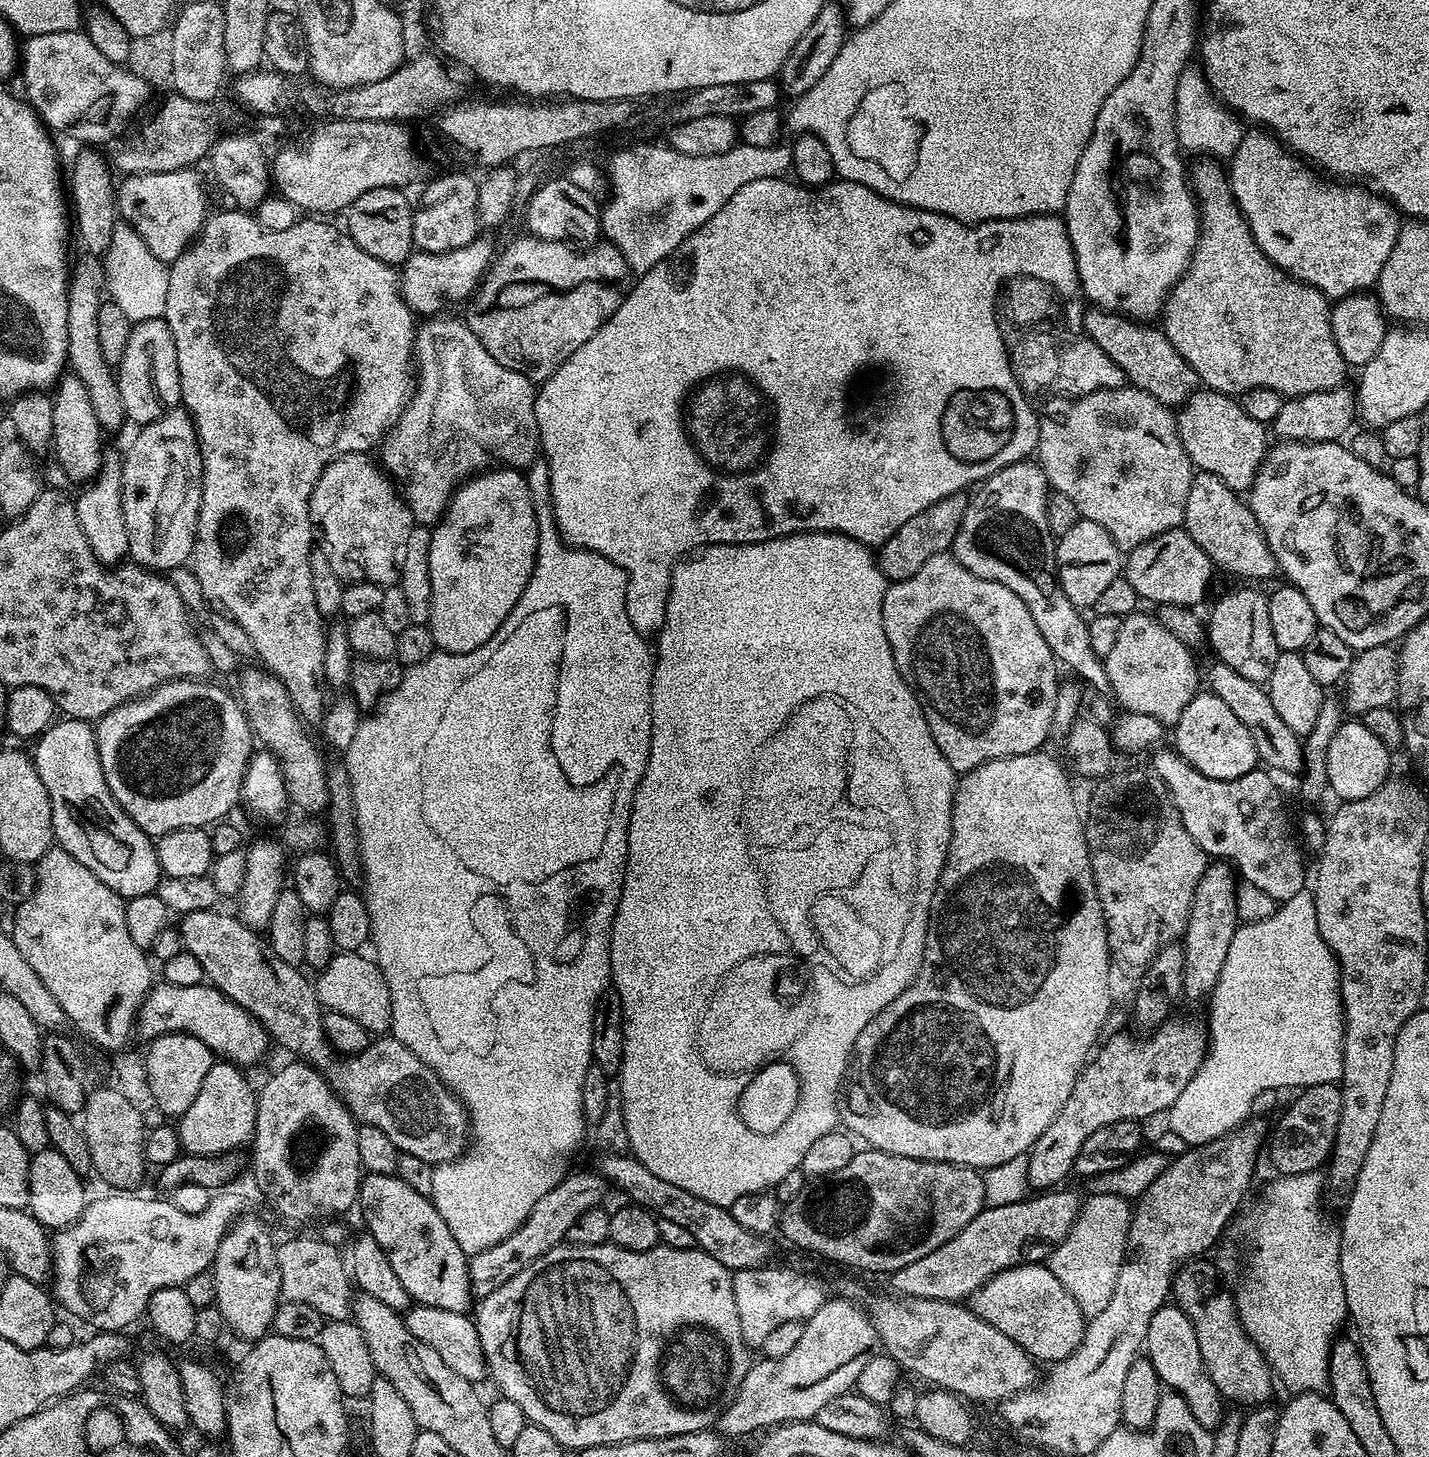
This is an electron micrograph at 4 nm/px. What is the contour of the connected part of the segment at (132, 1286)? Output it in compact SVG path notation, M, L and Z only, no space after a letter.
M128 1190L112 1194L116 1196L100 1196L93 1204L91 1201L74 1223L68 1228L59 1229L51 1237L51 1275L54 1280L56 1276L55 1303L61 1309L64 1307L70 1315L88 1320L89 1326L96 1332L123 1333L123 1328L130 1327L139 1316L141 1319L147 1313L148 1300L155 1292L163 1288L181 1287L190 1282L194 1274L202 1274L211 1269L212 1260L216 1257L224 1235L245 1211L243 1202L228 1191L232 1190L213 1195L201 1213L180 1210L168 1198L147 1200Z

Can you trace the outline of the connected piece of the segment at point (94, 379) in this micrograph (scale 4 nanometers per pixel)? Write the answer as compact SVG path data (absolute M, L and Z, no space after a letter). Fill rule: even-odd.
M84 260L71 269L68 278L68 362L76 377L86 386L86 394L90 394L90 402L94 406L94 414L100 427L109 433L116 432L126 424L120 386L113 365L106 362L102 354L102 346L98 343L98 310L102 303L102 285L104 270L99 263Z

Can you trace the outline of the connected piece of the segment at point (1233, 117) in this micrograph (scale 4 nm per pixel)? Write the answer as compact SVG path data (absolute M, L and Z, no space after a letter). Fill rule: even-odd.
M1192 66L1185 68L1182 78L1178 78L1176 91L1176 137L1181 149L1185 153L1204 152L1200 154L1212 158L1230 158L1238 150L1245 131L1241 117L1220 103L1205 80L1203 71Z

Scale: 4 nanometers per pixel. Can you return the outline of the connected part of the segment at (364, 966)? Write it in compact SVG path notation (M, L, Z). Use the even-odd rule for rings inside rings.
M337 951L332 961L319 969L317 976L320 977L315 977L314 987L321 1009L346 1014L346 1018L354 1018L354 1022L358 1022L358 1026L362 1026L370 1034L384 1034L391 1029L390 990L375 959L368 957L367 960L360 952Z

